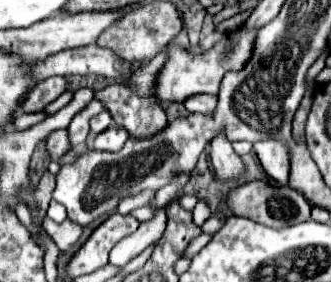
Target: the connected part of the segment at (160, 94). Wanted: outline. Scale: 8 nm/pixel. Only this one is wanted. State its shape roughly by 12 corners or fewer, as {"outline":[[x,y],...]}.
{"outline":[[255,32],[229,48],[229,34],[205,54],[169,46],[155,78],[159,102],[217,94],[223,74],[239,70]]}

